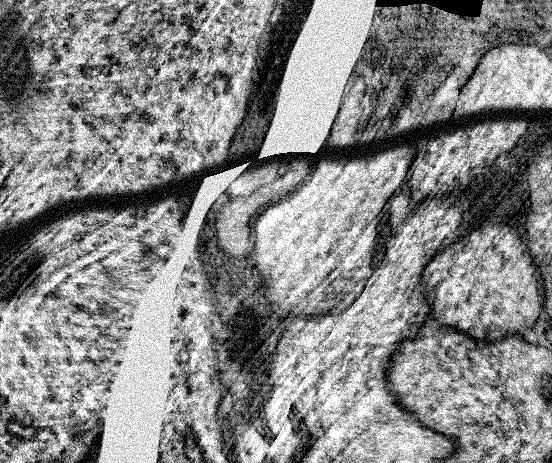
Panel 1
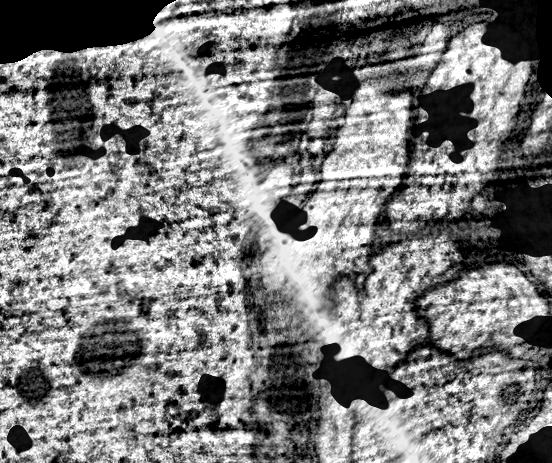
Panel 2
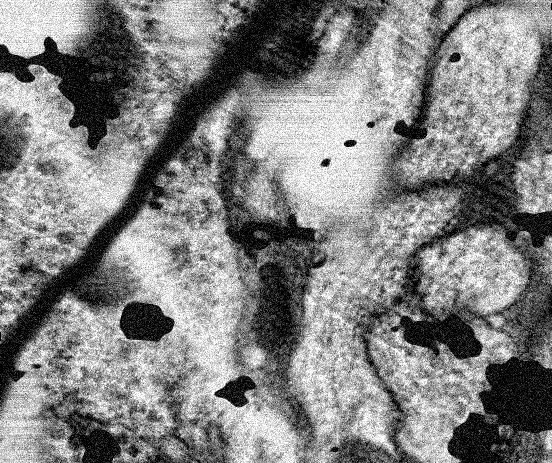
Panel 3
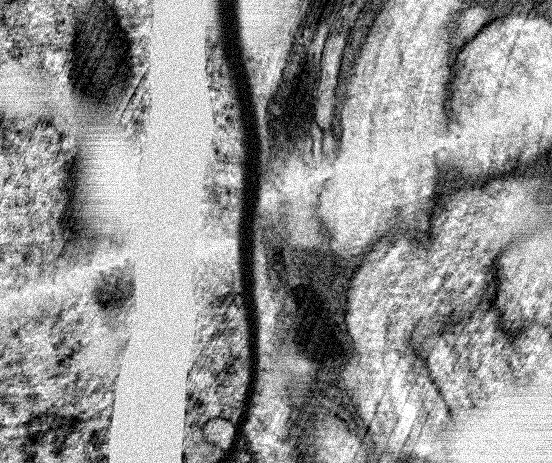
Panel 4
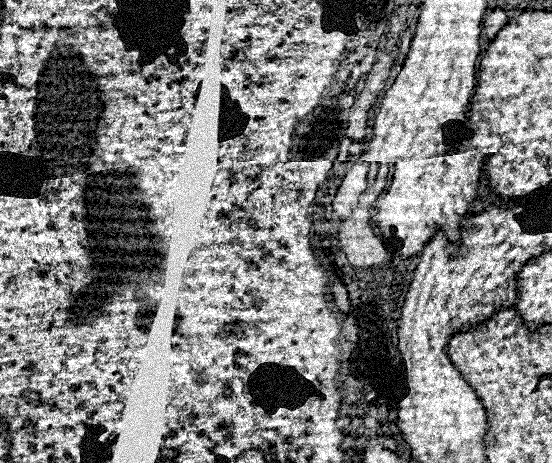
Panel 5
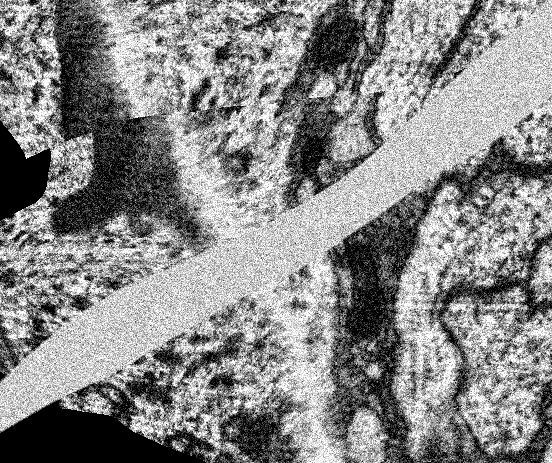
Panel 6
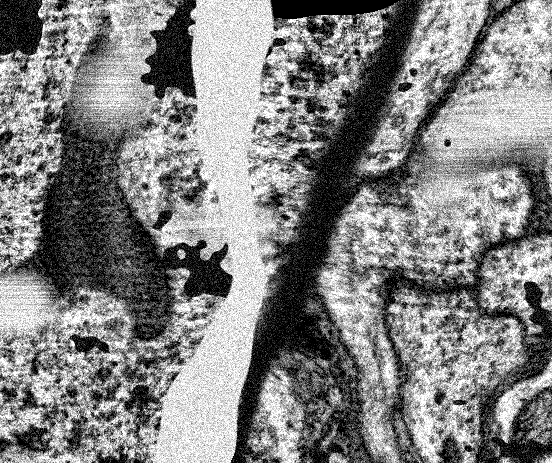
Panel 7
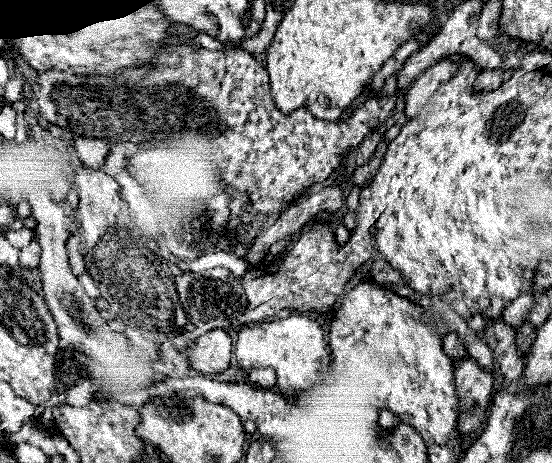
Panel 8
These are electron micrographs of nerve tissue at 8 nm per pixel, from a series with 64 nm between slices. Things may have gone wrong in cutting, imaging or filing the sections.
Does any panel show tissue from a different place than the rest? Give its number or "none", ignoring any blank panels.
8

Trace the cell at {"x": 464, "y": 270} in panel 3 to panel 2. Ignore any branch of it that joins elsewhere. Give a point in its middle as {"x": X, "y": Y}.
{"x": 496, "y": 310}

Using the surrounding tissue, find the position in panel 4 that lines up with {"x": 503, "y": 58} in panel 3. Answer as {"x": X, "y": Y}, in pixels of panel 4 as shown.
{"x": 532, "y": 71}

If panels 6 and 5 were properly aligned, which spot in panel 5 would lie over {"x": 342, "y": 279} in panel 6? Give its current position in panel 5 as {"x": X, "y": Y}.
{"x": 348, "y": 331}

